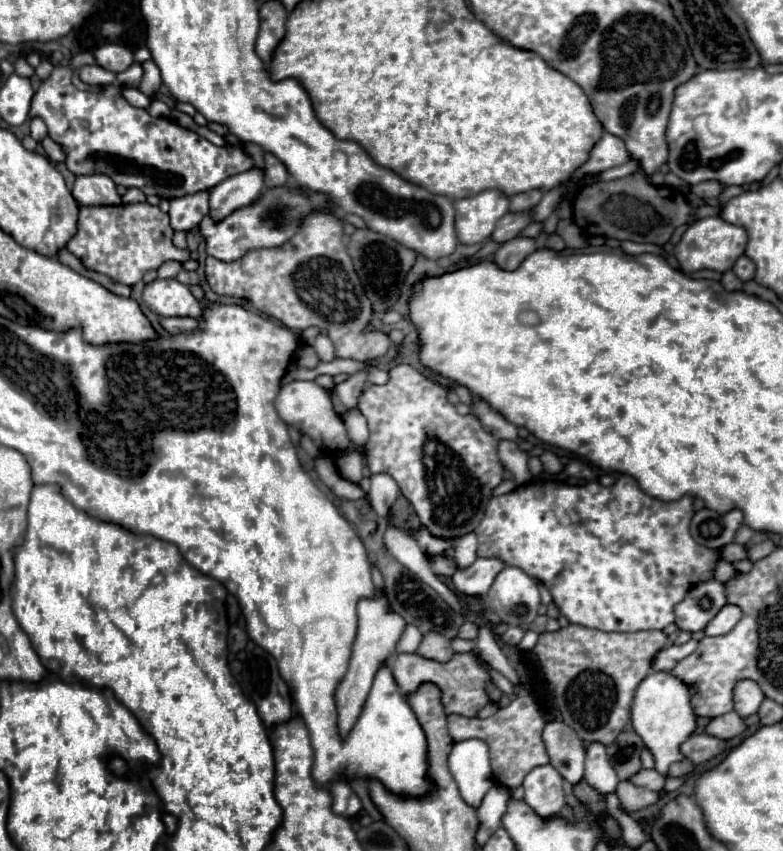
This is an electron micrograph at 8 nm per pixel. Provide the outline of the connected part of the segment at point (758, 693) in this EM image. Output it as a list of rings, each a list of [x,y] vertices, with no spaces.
[[[742,679],[736,683],[736,687],[734,687],[734,711],[740,717],[748,717],[748,715],[758,713],[762,699],[764,699],[764,693],[758,687],[758,683],[754,683],[750,679]]]

